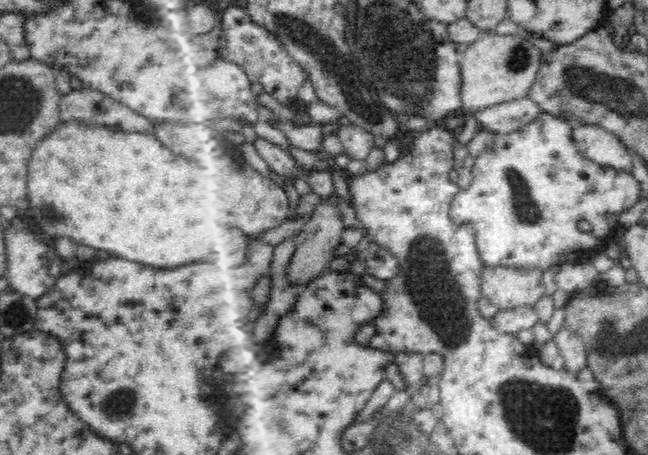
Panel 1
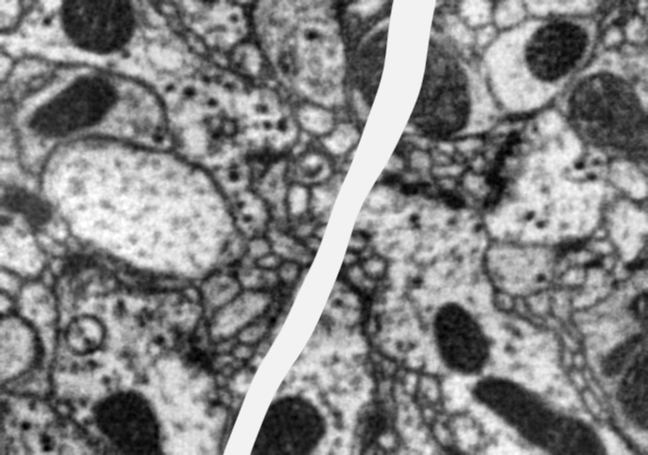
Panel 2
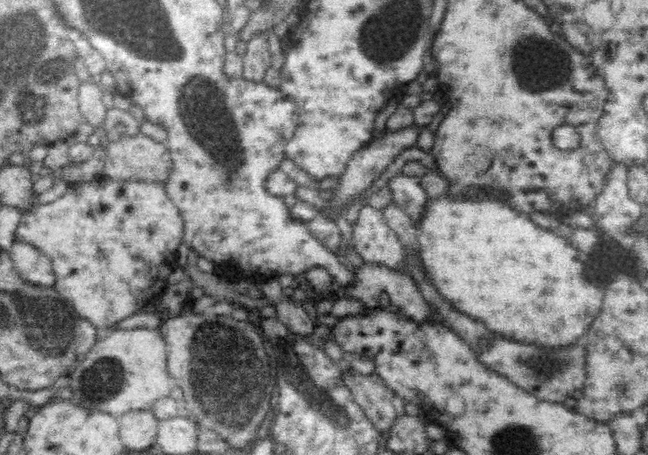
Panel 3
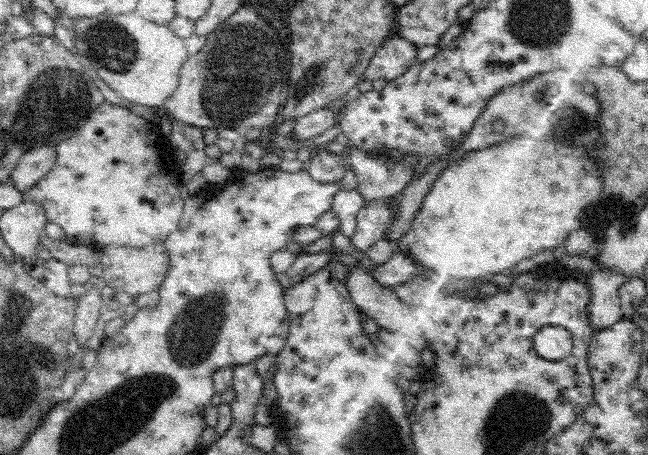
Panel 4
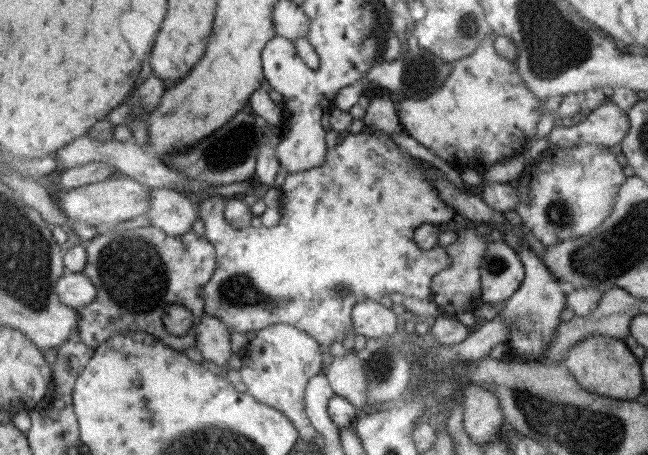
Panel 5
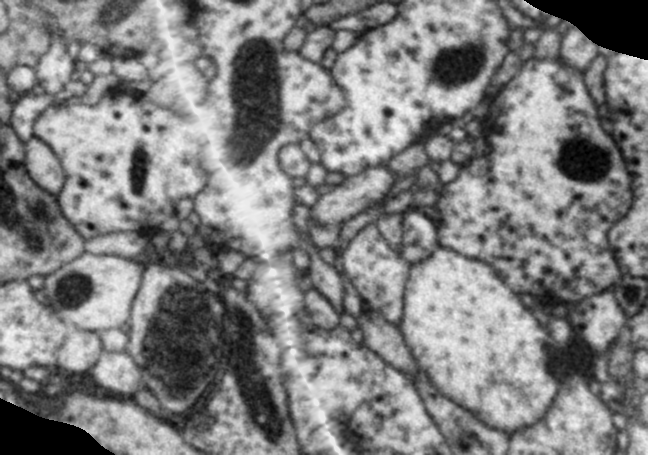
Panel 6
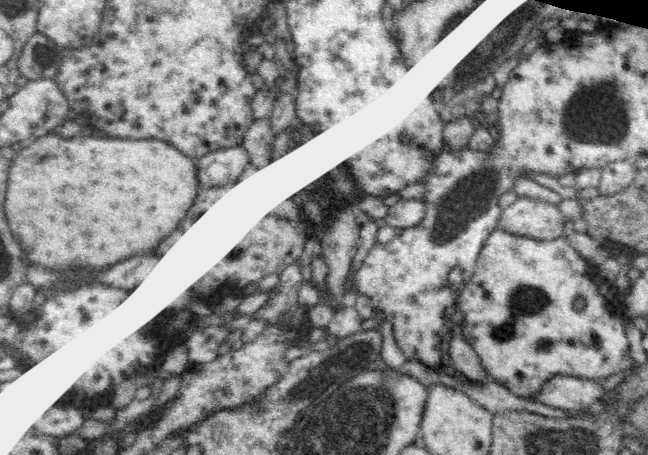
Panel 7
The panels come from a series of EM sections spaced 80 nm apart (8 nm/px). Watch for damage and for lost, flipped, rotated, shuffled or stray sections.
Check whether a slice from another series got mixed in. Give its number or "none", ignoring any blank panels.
5

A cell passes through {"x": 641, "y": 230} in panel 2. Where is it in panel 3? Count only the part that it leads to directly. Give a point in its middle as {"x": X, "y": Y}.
{"x": 13, "y": 184}

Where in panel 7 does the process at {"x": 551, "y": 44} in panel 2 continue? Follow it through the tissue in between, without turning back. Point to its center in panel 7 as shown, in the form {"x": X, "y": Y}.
{"x": 455, "y": 427}

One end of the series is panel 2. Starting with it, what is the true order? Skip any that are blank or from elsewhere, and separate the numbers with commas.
2, 4, 3, 6, 1, 7

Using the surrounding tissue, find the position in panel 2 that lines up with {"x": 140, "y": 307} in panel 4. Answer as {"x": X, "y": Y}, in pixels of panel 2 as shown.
{"x": 513, "y": 313}

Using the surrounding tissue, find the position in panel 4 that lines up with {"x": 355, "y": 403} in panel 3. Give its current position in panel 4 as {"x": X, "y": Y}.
{"x": 372, "y": 50}

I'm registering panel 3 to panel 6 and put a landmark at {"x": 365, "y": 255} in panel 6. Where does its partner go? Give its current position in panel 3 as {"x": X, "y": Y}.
{"x": 377, "y": 243}

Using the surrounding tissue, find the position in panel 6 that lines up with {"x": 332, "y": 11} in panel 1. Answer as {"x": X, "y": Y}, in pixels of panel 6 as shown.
{"x": 222, "y": 416}

